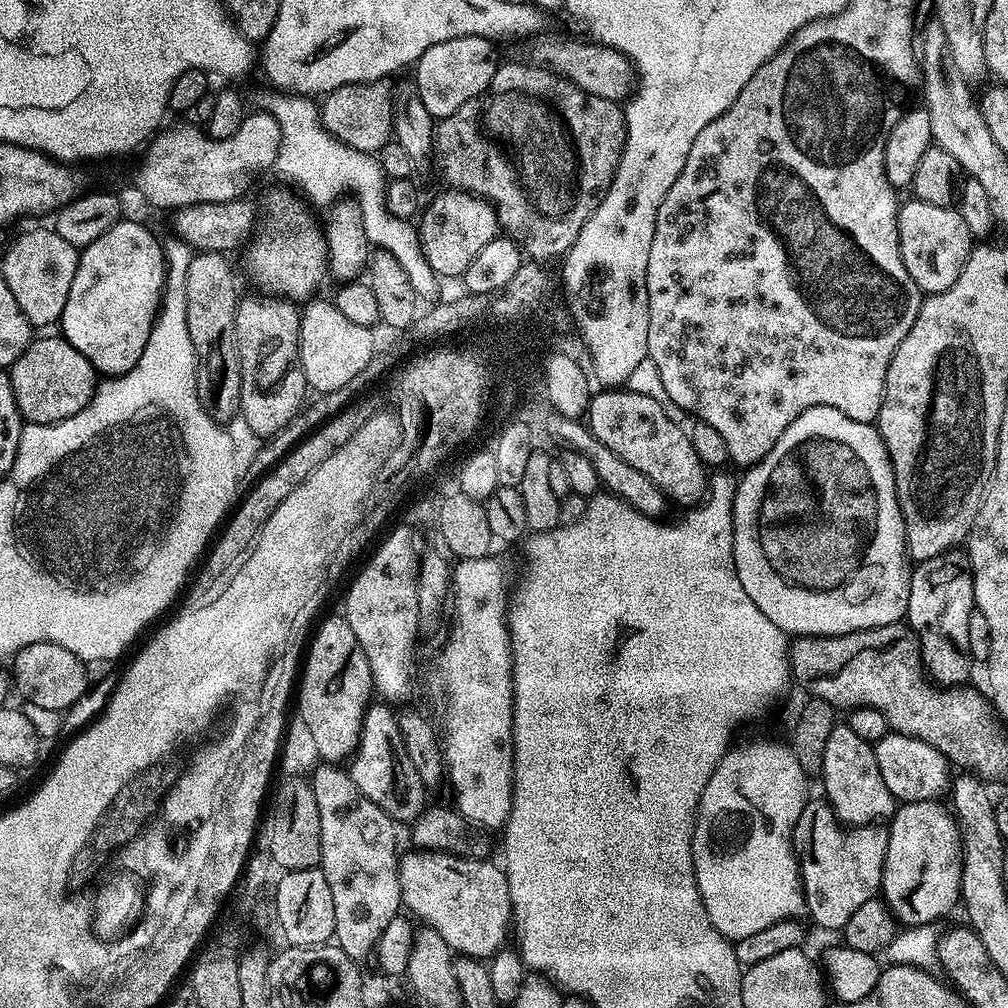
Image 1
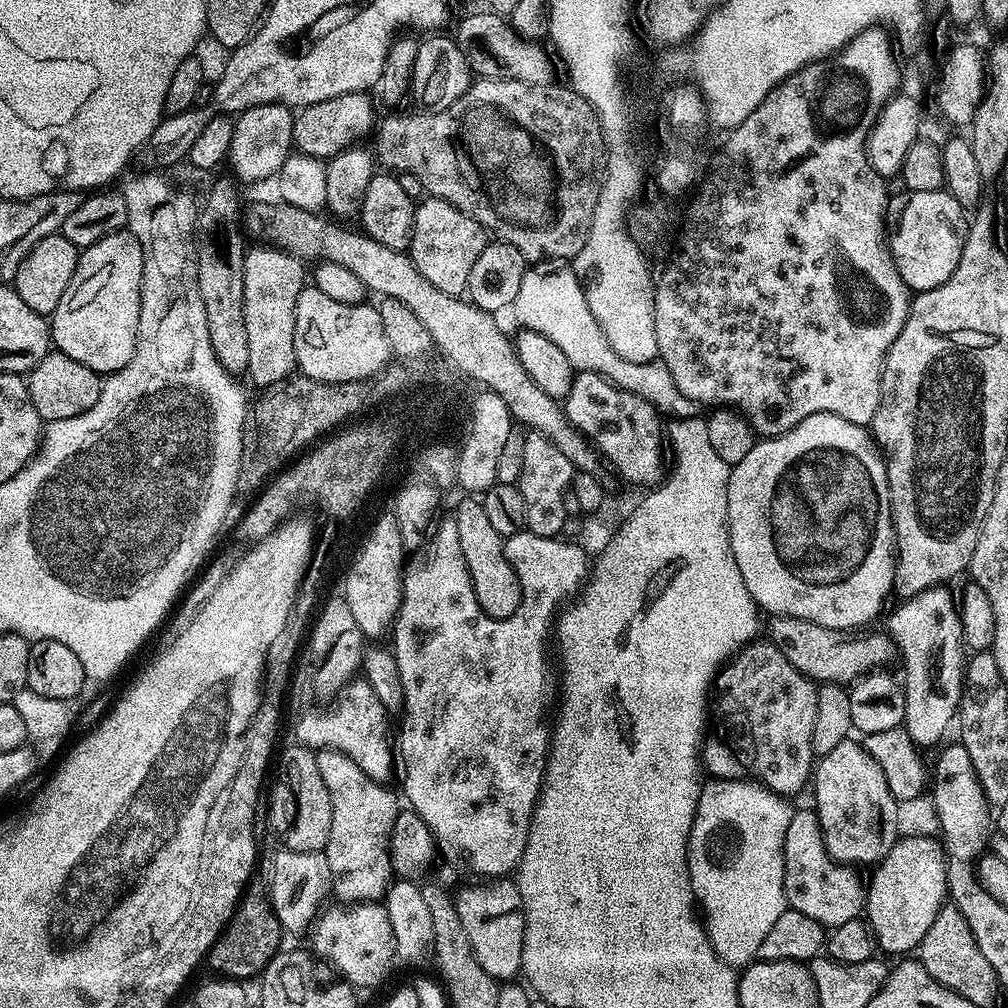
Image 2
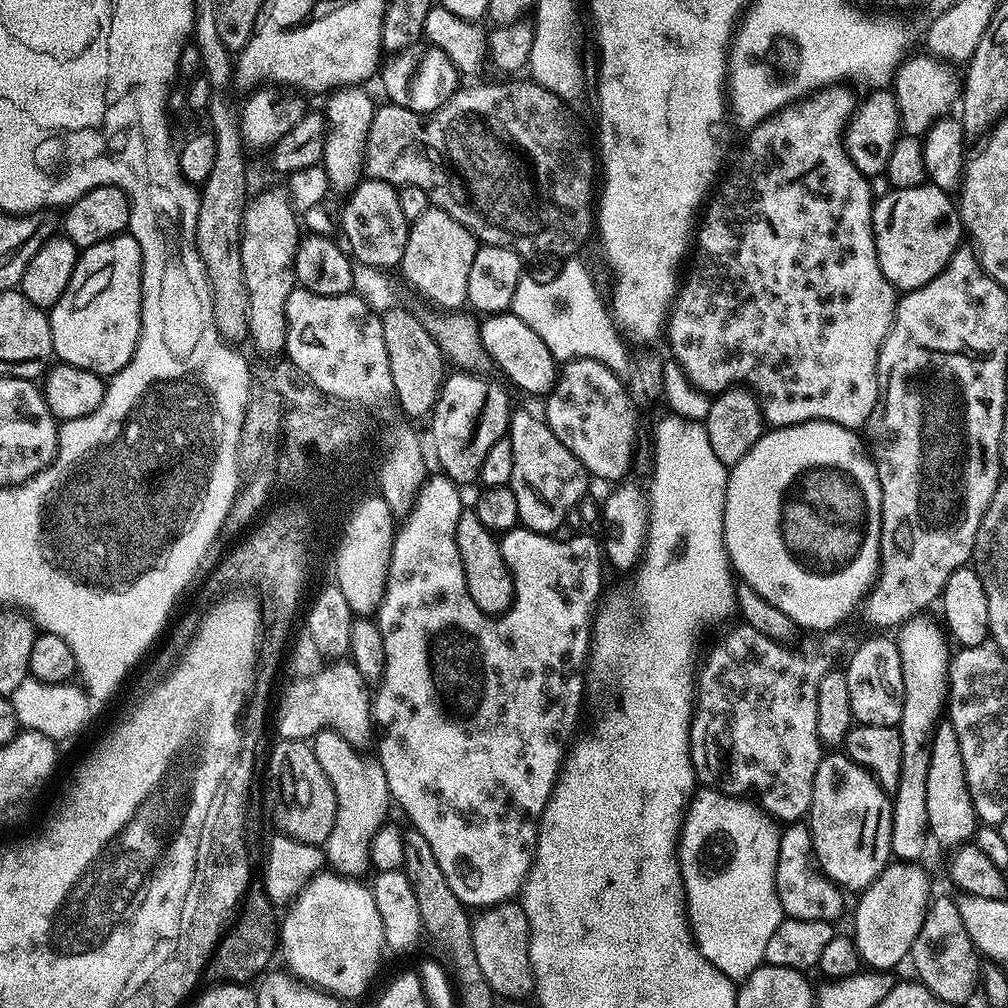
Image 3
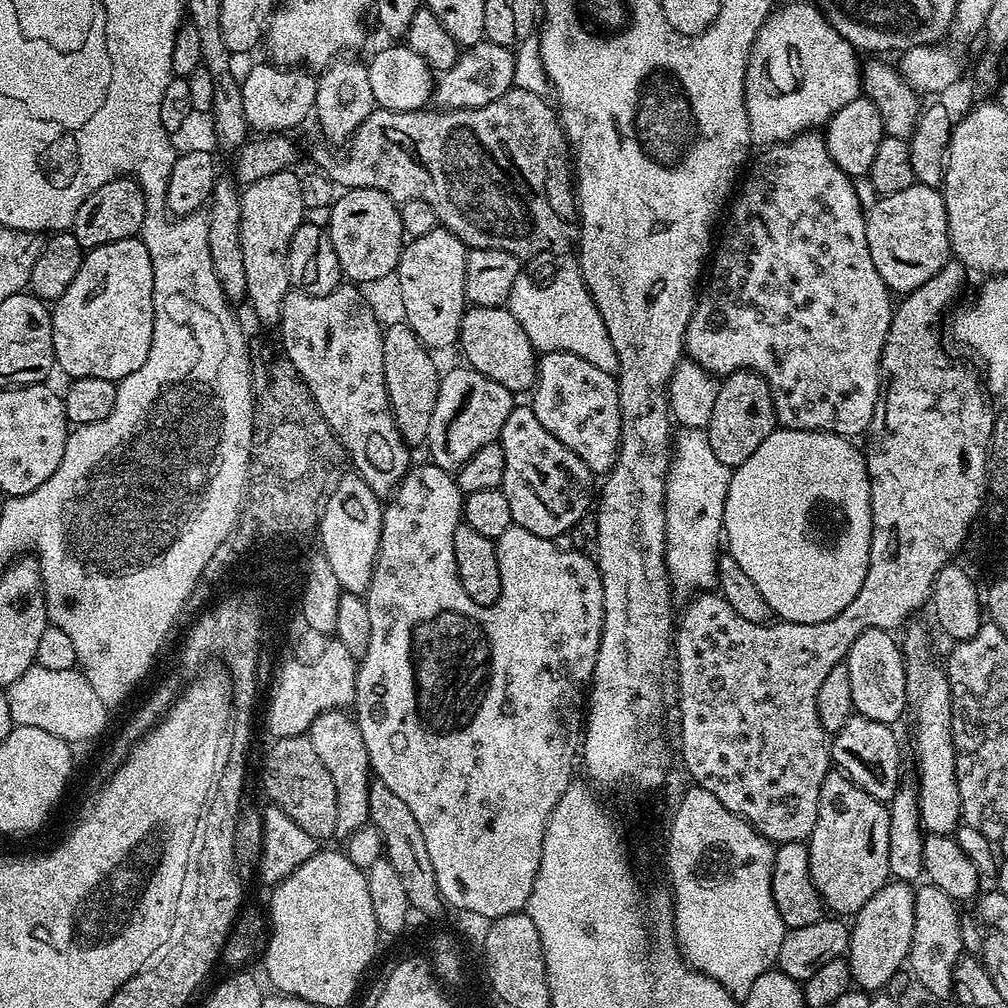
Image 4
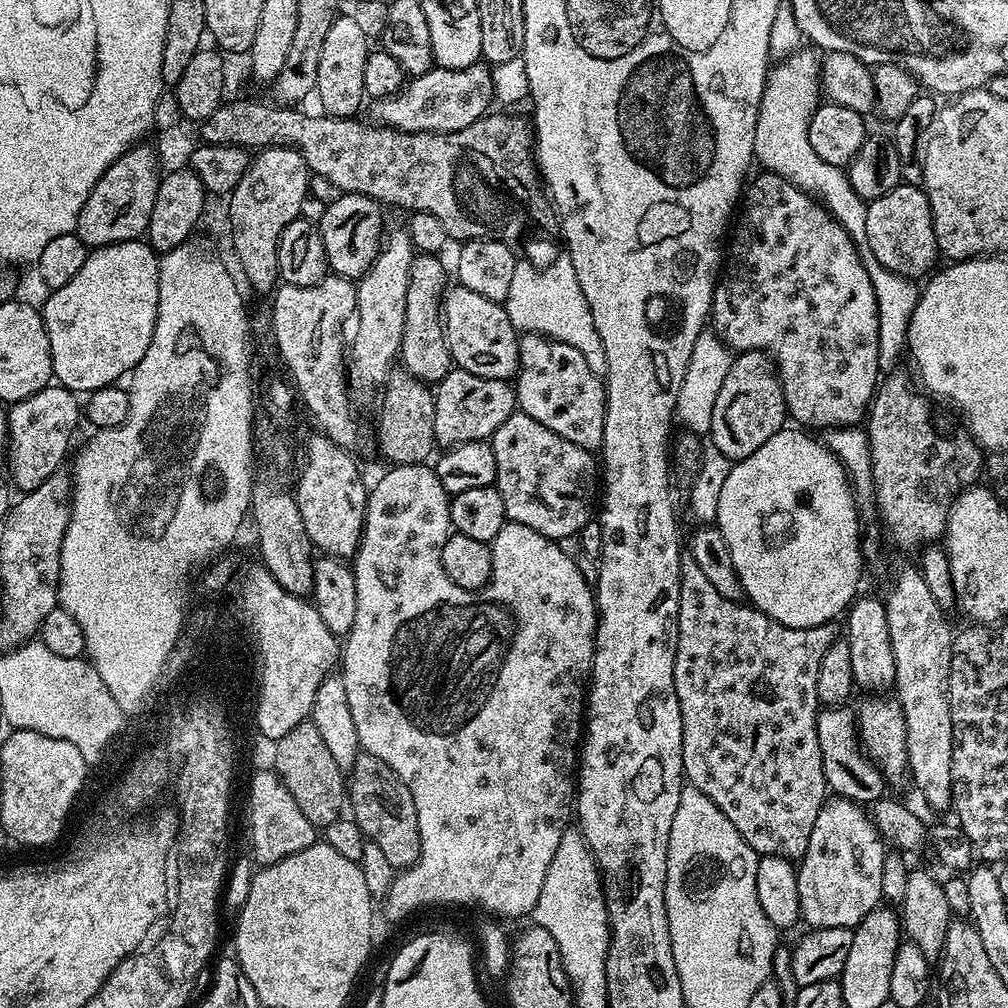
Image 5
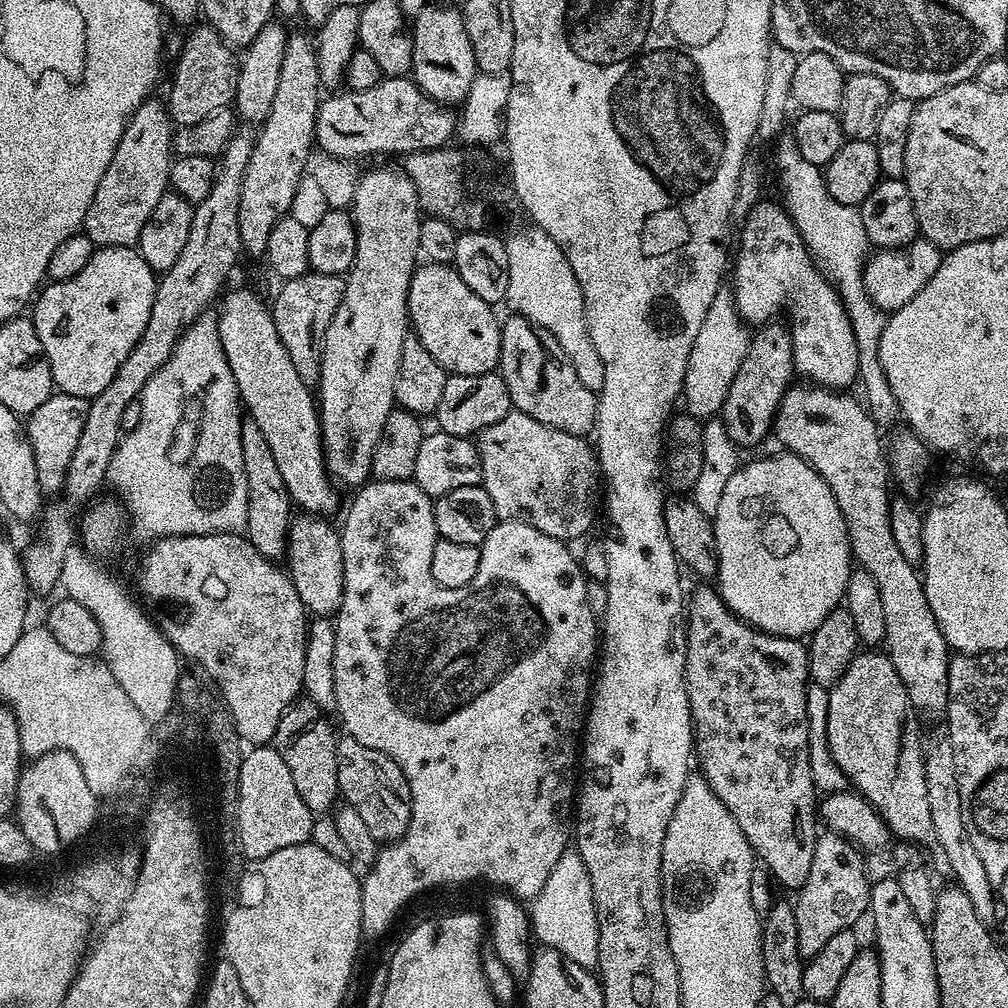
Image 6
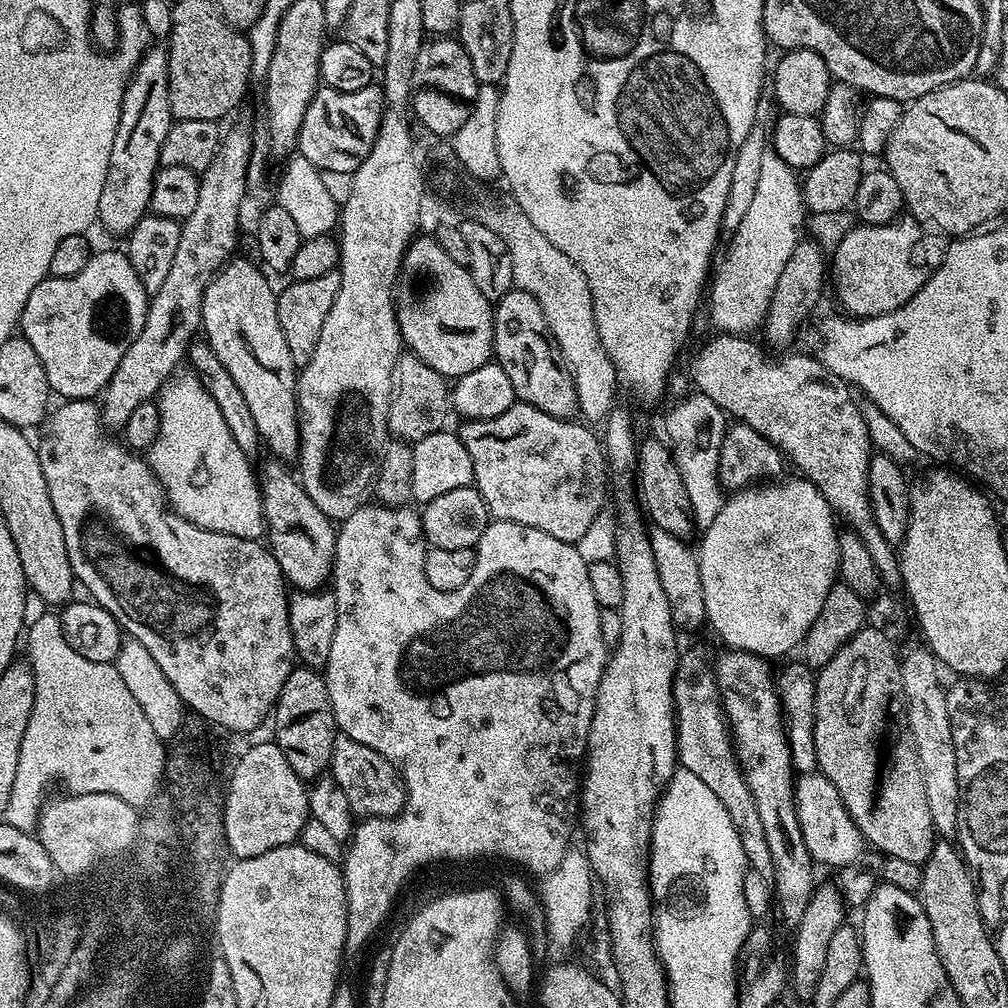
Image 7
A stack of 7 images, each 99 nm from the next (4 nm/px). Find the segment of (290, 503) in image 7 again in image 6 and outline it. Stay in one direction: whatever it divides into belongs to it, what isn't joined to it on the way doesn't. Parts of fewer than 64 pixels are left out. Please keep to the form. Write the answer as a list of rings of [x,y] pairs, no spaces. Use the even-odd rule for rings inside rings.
[[[316,514],[293,515],[286,549],[286,568],[291,575],[294,590],[298,590],[298,598],[302,598],[305,609],[316,618],[328,618],[339,612],[344,593],[344,559],[340,534],[324,520],[327,519]]]

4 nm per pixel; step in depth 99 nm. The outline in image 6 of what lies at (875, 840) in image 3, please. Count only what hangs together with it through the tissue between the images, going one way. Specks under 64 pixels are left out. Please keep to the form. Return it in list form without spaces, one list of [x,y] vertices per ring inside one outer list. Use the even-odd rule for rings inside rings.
[[[828,830],[817,835],[810,875],[795,893],[798,924],[798,950],[807,958],[818,954],[834,934],[856,926],[870,908],[870,880],[866,875],[866,856],[851,840]]]

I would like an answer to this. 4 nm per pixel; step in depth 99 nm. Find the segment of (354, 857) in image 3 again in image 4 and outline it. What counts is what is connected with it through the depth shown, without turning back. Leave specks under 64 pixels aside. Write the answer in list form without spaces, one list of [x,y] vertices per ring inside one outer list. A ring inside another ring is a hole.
[[[331,708],[312,720],[306,735],[310,746],[314,746],[318,758],[322,758],[322,766],[326,766],[334,782],[334,794],[338,794],[336,836],[347,838],[354,830],[365,827],[370,820],[370,786],[373,782],[373,770],[366,754],[362,730],[358,730],[355,719],[347,711]]]

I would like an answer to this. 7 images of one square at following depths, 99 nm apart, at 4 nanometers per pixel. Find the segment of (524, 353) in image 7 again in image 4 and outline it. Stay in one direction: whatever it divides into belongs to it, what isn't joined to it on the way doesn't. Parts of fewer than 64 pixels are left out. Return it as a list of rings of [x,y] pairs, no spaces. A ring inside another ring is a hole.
[[[545,352],[536,365],[536,382],[531,389],[532,413],[582,462],[593,474],[607,474],[616,465],[620,453],[620,390],[613,373],[598,370],[598,366],[569,352]]]

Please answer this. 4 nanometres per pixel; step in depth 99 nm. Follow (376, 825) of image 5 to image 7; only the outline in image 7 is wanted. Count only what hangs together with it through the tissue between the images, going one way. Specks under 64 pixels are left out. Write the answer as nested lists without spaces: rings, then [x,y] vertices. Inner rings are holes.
[[[343,734],[334,738],[330,775],[336,779],[338,786],[342,786],[346,802],[350,802],[357,817],[397,816],[404,811],[406,793],[400,773],[388,757],[378,754],[378,750],[370,750],[370,746],[362,746],[362,742],[354,742],[354,738]]]

